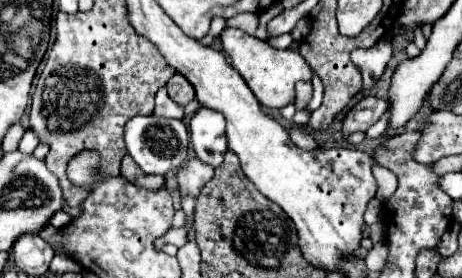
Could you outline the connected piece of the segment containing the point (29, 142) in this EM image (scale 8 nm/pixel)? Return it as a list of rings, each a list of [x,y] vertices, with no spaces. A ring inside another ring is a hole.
[[[26,131],[24,133],[24,137],[22,137],[22,141],[20,141],[20,147],[18,147],[18,151],[22,151],[22,153],[32,153],[34,149],[36,149],[36,145],[38,145],[40,141],[38,141],[38,137],[34,137],[32,135],[32,131]]]

